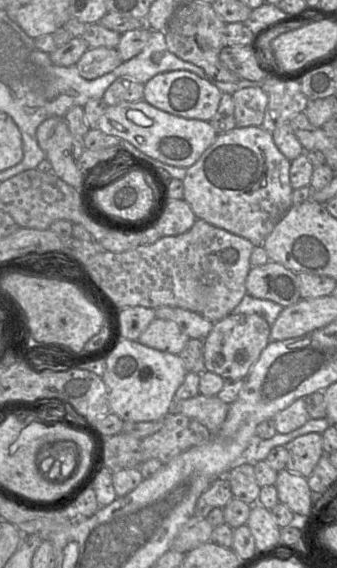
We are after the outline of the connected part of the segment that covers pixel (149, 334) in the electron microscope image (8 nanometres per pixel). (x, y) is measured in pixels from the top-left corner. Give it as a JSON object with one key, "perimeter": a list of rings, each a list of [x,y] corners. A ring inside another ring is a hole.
{"perimeter":[[[154,318],[138,341],[148,347],[178,355],[189,339],[174,321]]]}

